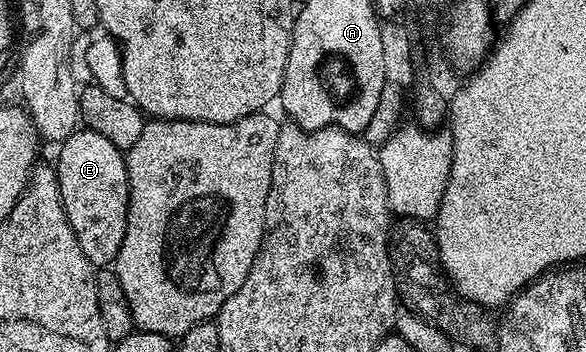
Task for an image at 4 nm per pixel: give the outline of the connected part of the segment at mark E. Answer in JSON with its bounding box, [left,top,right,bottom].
[57,129,127,269]

